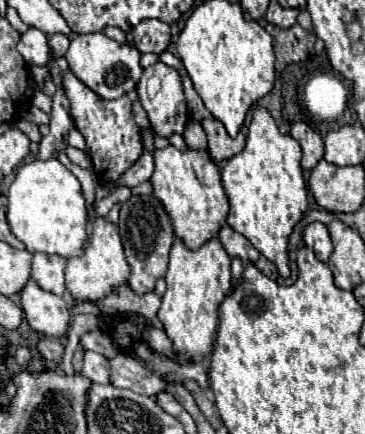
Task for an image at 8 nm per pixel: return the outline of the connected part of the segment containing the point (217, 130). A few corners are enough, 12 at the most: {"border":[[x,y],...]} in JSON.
{"border":[[206,119],[208,153],[226,161],[244,149],[244,135],[232,139],[220,121]]}

